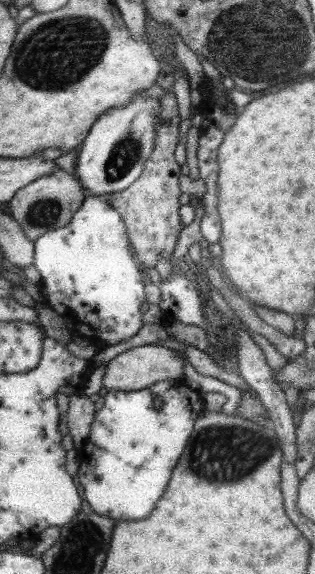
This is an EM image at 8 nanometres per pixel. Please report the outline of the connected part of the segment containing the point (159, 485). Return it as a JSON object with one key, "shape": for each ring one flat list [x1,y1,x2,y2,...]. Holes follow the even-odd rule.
{"shape":[[165,379,140,391,109,391,104,397,102,409,95,412,89,436,79,451,81,464,76,482,90,510,115,521,146,519,164,493,172,469,187,446,196,419,205,414,203,400,203,394,193,391,183,379],[154,395,162,399,162,407,154,406]]}

